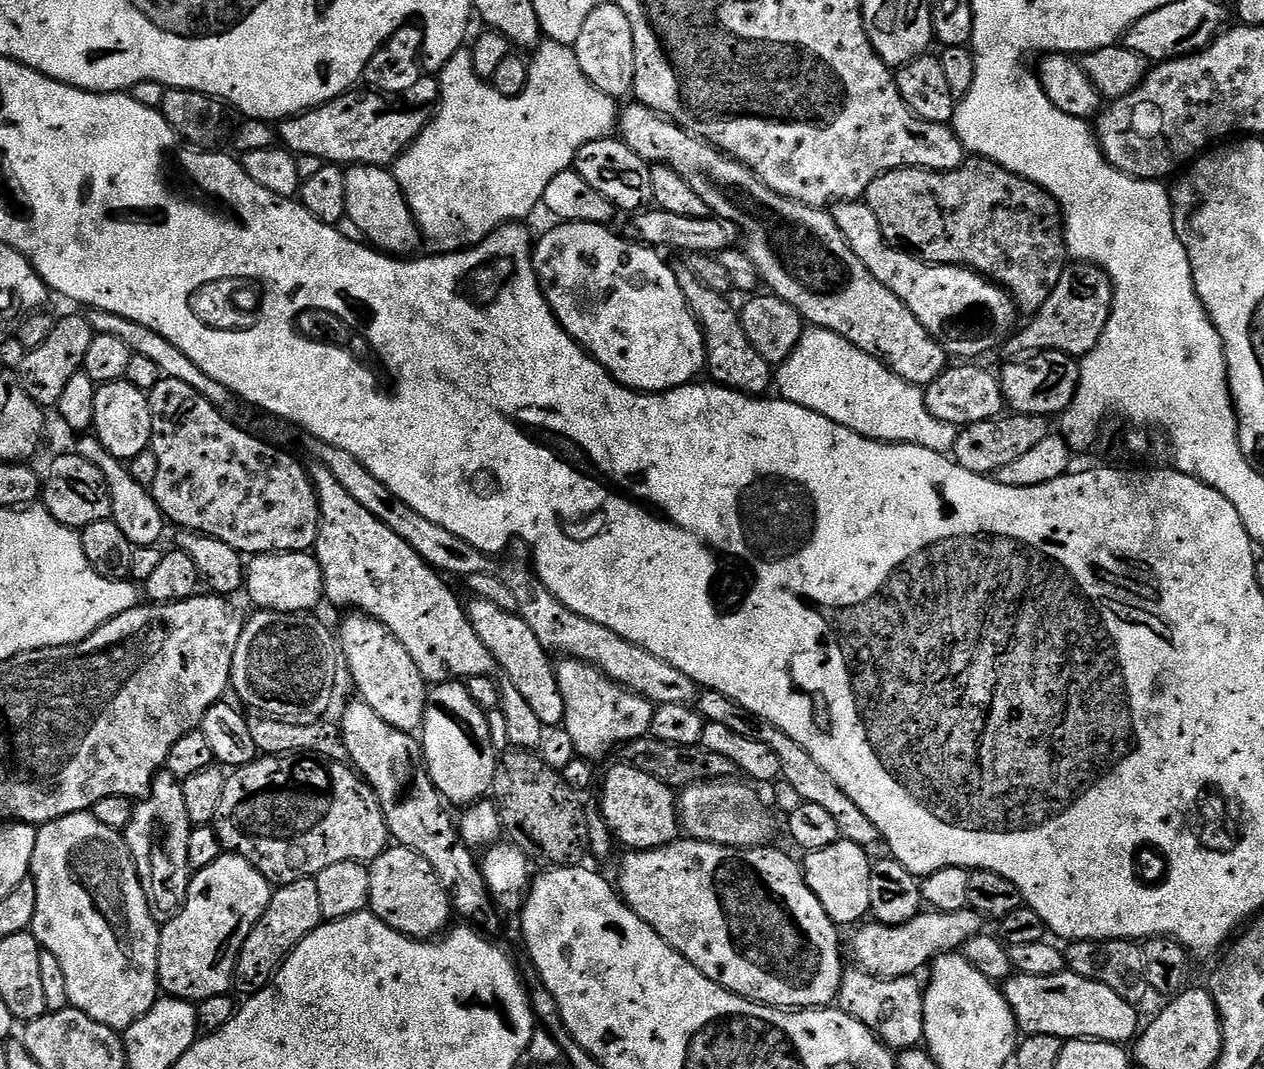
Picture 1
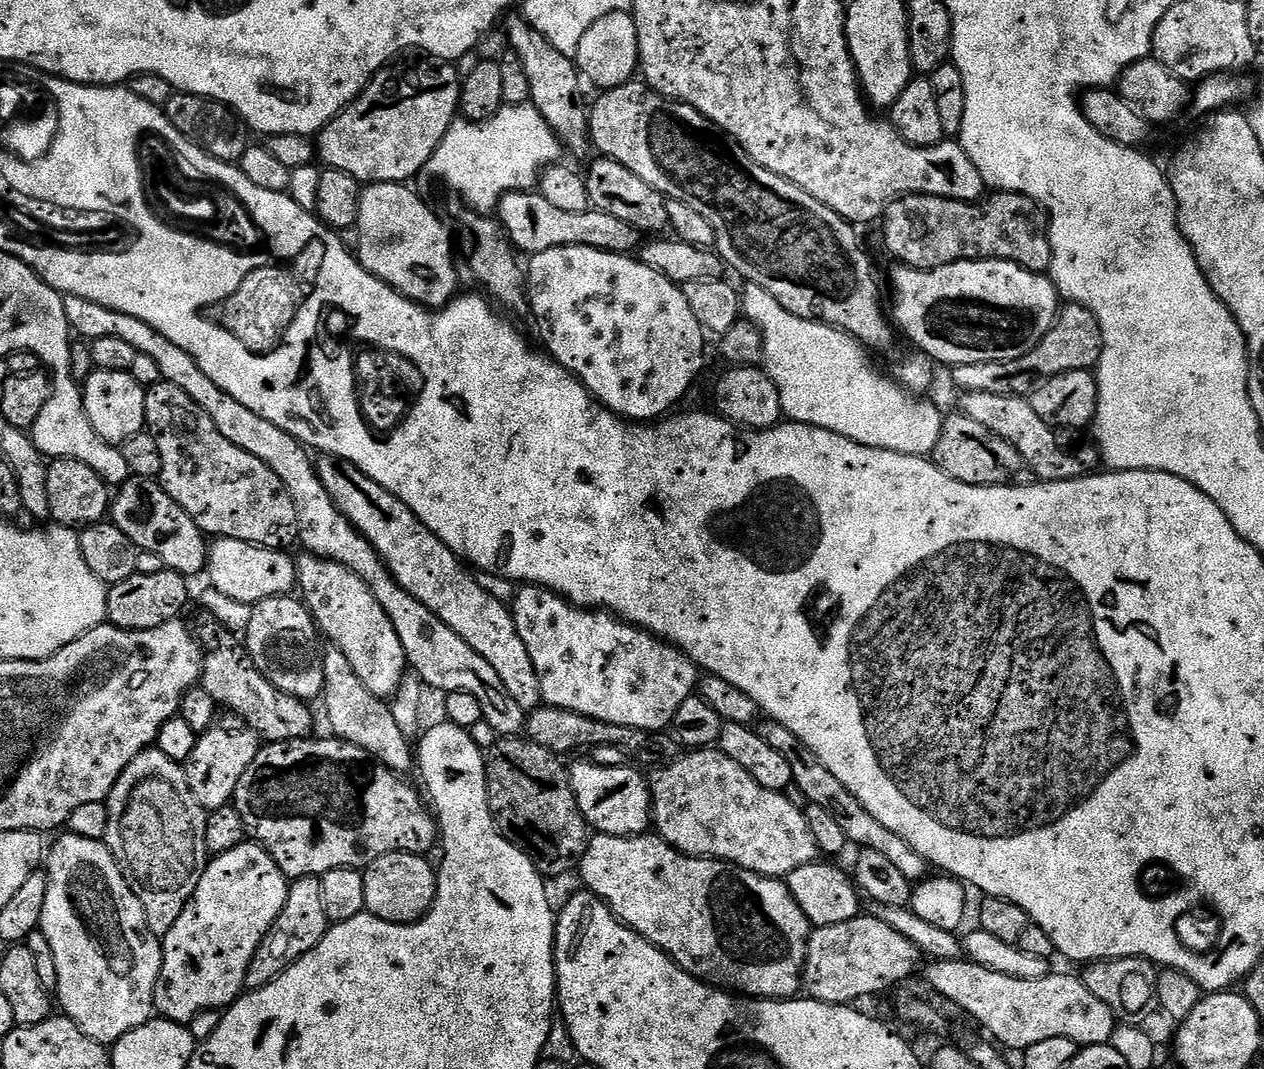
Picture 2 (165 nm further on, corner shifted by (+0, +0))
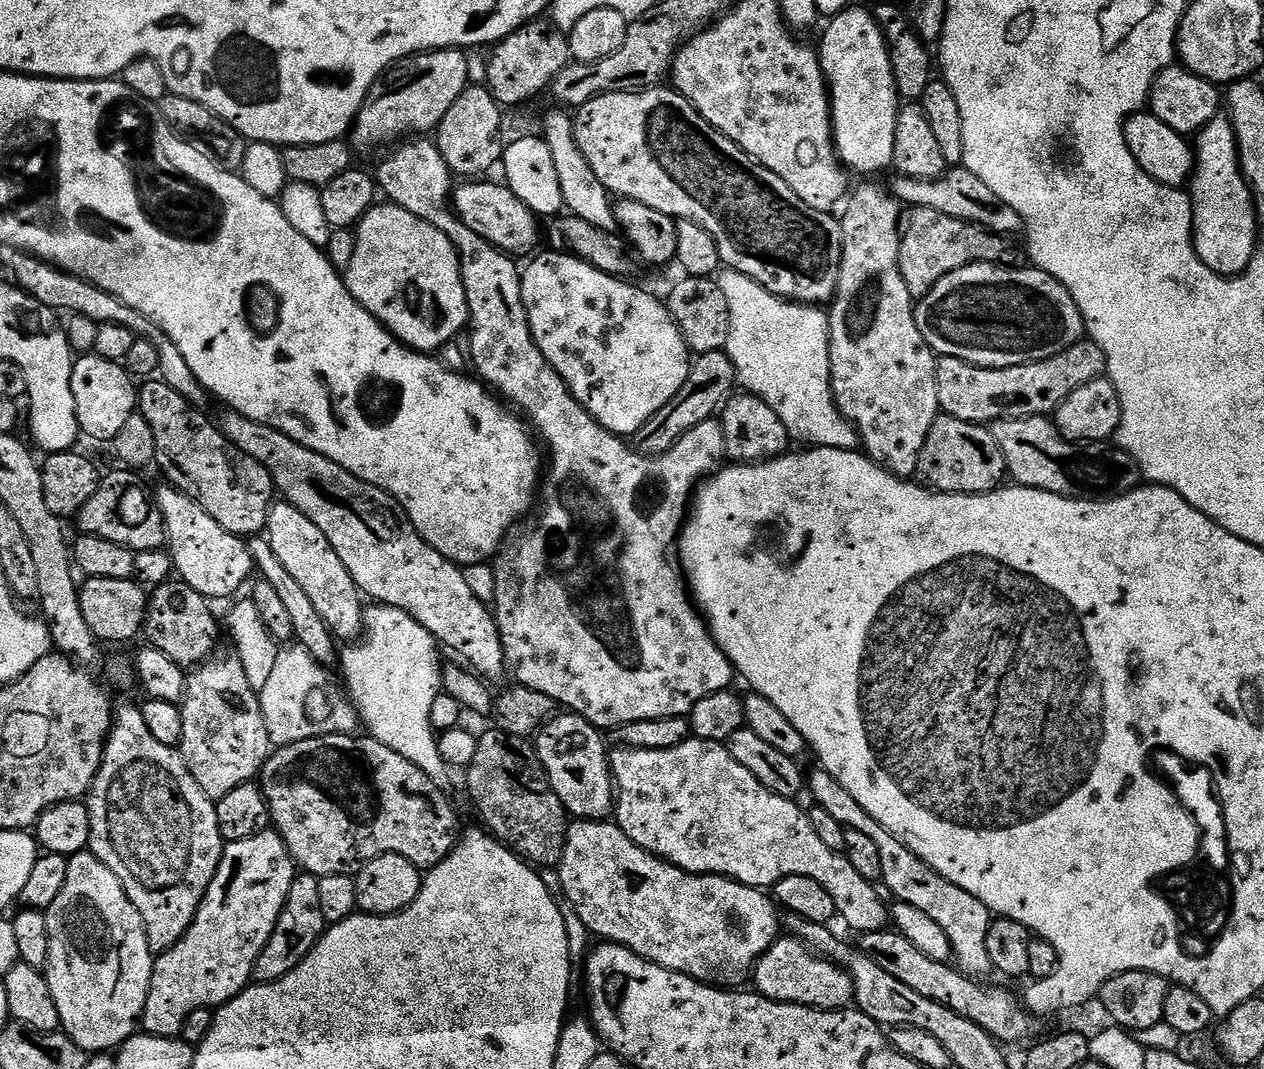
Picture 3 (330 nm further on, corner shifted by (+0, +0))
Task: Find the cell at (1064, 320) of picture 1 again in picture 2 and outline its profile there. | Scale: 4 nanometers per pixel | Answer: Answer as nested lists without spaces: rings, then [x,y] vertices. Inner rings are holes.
[[[1065,303],[1056,317],[1056,325],[1038,342],[1038,346],[1021,360],[1006,362],[978,362],[977,364],[958,364],[951,369],[952,380],[960,387],[961,393],[981,392],[982,394],[1006,394],[1007,396],[1027,397],[1028,376],[1047,378],[1066,374],[1070,370],[1092,370],[1100,362],[1104,349],[1102,334],[1094,314],[1086,306]]]

